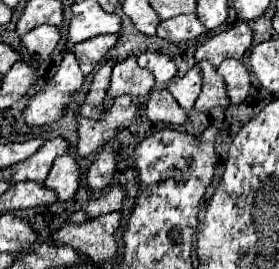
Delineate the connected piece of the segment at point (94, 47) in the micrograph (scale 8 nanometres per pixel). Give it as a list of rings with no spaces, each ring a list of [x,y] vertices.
[[[102,34],[102,36],[94,36],[90,40],[84,40],[84,42],[72,46],[72,52],[76,54],[76,58],[80,62],[80,68],[86,76],[98,66],[98,62],[116,44],[116,40],[118,40],[116,34]]]

